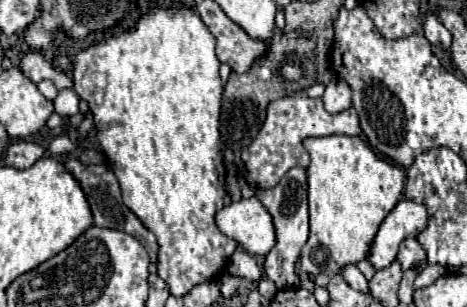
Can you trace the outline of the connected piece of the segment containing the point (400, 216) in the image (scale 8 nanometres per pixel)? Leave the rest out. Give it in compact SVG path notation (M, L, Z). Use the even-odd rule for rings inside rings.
M402 198L394 210L384 218L380 224L372 244L370 244L370 254L368 262L376 268L382 270L390 266L396 260L398 246L404 238L412 236L416 238L418 232L424 230L424 224L428 222L428 212L422 204L416 204L412 200Z

